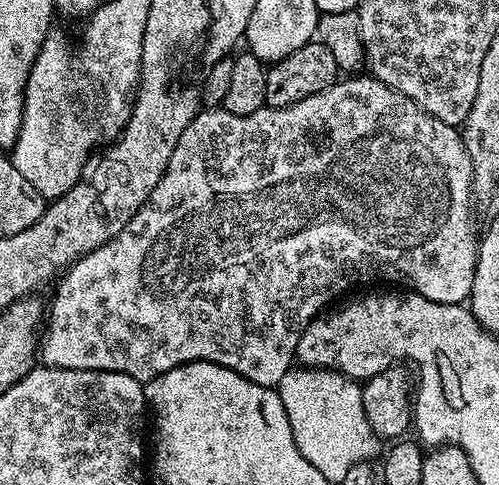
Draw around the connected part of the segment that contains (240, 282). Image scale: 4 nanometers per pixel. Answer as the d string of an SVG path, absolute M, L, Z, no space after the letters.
M357 76L342 77L323 92L307 96L294 106L266 108L247 116L235 116L223 108L205 108L198 112L191 124L187 124L183 136L179 136L165 175L155 184L143 208L131 216L127 228L107 244L77 259L60 279L53 303L50 306L48 303L47 321L39 338L40 365L123 372L144 384L188 362L214 362L239 372L255 384L277 388L294 365L297 345L309 323L352 286L361 286L364 282L398 282L398 287L413 290L432 302L464 303L475 280L479 236L473 232L473 214L469 211L469 198L474 197L473 169L458 127L432 118L426 110L419 109L377 78L353 77Z

